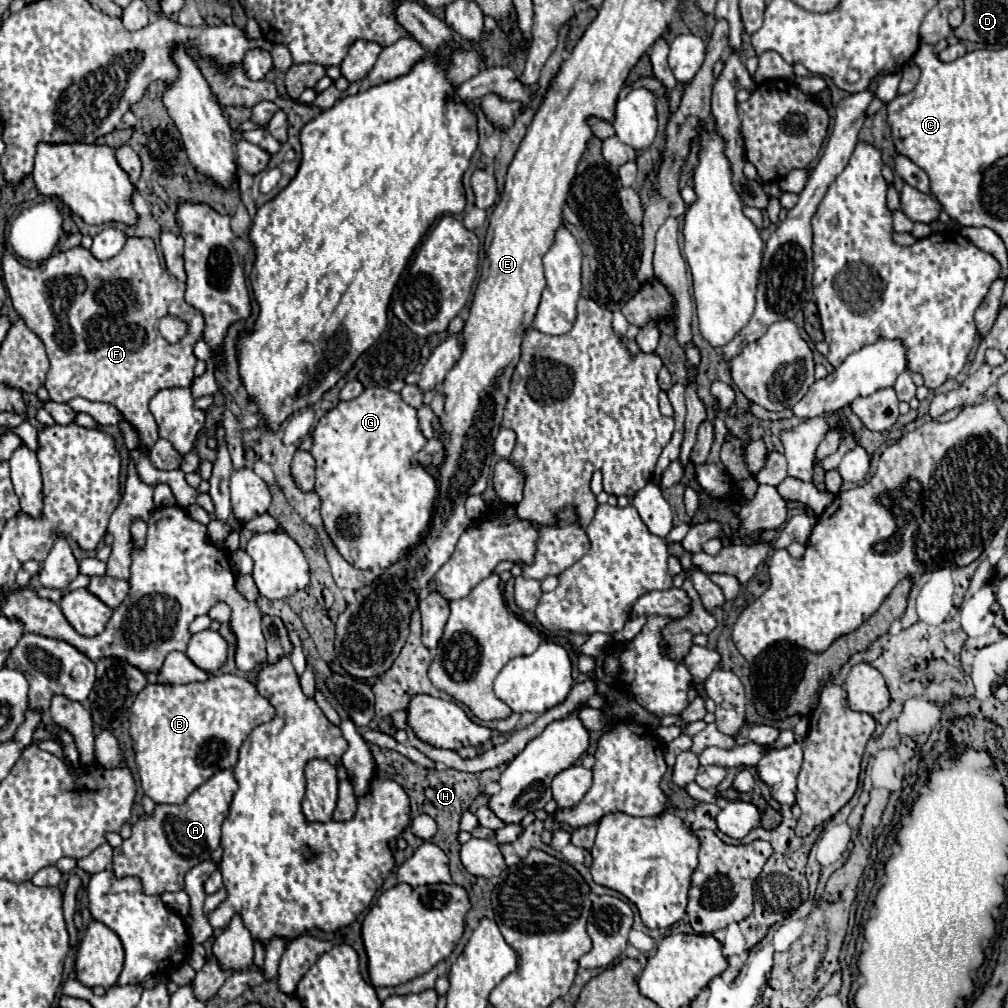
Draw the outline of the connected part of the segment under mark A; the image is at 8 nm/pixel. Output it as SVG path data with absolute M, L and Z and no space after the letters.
M218 771L212 779L188 795L182 809L166 809L166 805L156 805L152 815L140 815L132 825L132 835L114 849L114 875L118 879L138 877L146 895L162 895L166 891L184 889L184 875L198 863L206 861L220 845L220 827L228 815L236 789L238 783L232 771Z

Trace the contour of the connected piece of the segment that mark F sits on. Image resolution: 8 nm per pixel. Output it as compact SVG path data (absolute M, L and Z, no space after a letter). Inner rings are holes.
M130 237L124 249L108 261L98 261L88 249L74 247L70 251L54 253L34 269L22 265L12 253L6 251L2 259L2 271L14 311L46 347L50 369L44 387L48 389L50 399L56 403L68 403L74 397L84 397L88 401L110 403L138 431L142 445L152 449L158 439L158 425L148 411L148 401L160 389L192 385L192 369L198 361L194 355L194 345L204 333L204 315L186 303L186 283L172 277L160 265L154 241ZM164 315L176 315L188 323L188 333L182 341L172 345L160 337L158 321Z

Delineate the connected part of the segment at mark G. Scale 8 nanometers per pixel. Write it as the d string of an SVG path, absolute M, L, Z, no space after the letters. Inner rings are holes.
M384 387L364 389L364 393L360 397L350 399L350 401L340 401L334 409L330 409L318 421L316 429L312 431L312 449L310 449L310 453L316 459L316 493L322 499L324 527L326 527L332 543L336 543L340 555L344 555L344 559L348 559L348 563L352 563L354 567L360 567L360 569L380 567L380 569L384 569L384 567L396 563L396 559L400 559L404 555L404 551L408 551L410 547L414 547L422 539L424 531L428 529L430 519L432 519L432 509L434 509L434 503L436 503L436 495L438 495L438 485L436 485L436 479L424 471L424 467L412 467L412 463L410 463L412 461L412 455L418 453L424 445L426 445L426 439L420 433L416 409L410 407L408 403L404 403L398 393L392 393L390 389L384 389Z

